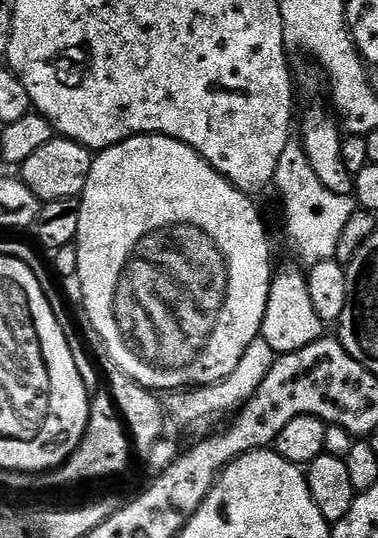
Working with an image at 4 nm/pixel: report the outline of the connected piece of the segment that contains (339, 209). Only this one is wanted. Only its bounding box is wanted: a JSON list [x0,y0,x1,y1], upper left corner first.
[273,141,353,265]

